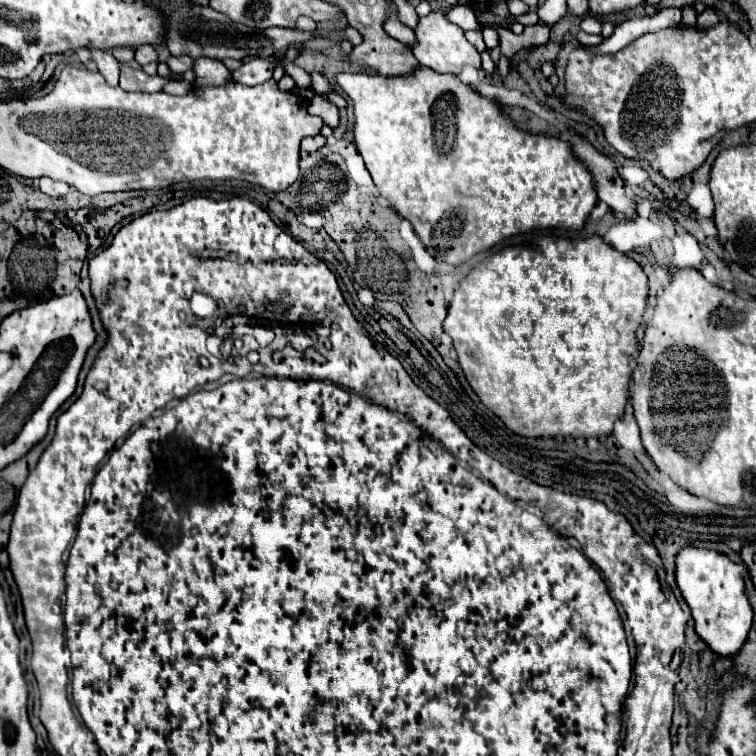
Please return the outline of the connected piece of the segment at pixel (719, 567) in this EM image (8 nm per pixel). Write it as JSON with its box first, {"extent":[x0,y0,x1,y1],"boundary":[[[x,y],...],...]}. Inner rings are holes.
{"extent":[676,546,752,656],"boundary":[[[684,546],[676,554],[676,584],[692,610],[698,636],[722,656],[736,654],[752,626],[752,610],[744,590],[742,566],[722,552]]]}

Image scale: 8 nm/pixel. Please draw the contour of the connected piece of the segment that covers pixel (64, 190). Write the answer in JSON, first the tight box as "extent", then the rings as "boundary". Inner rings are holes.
{"extent":[38,178,68,196],"boundary":[[[40,178],[38,180],[38,186],[40,186],[40,190],[44,192],[44,194],[48,194],[48,196],[66,196],[68,194],[68,184],[66,182],[60,182],[60,180],[52,180],[52,178]]]}

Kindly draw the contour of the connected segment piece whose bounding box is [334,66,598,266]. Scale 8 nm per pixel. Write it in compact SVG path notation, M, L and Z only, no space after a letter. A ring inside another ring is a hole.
M418 66L414 74L402 78L340 72L334 80L354 104L354 140L380 196L412 222L418 238L436 260L458 266L508 236L538 228L580 230L598 200L594 178L574 156L570 142L518 128L496 98L482 96L454 74L438 74Z

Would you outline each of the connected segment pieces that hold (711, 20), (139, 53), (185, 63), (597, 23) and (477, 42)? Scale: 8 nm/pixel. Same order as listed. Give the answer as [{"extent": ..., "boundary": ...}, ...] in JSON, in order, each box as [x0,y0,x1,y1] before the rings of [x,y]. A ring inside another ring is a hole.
[{"extent":[698,8,718,28],"boundary":[[[706,8],[702,14],[698,14],[698,28],[710,28],[718,22],[718,16],[714,8]]]},{"extent":[136,46,156,66],"boundary":[[[138,46],[136,48],[136,62],[140,64],[140,66],[144,66],[144,64],[148,64],[148,62],[152,62],[152,60],[156,60],[156,50],[152,48],[152,46]]]},{"extent":[166,56,194,74],"boundary":[[[170,56],[166,64],[168,64],[168,68],[170,68],[174,74],[184,74],[186,70],[190,70],[190,68],[192,68],[194,60],[192,60],[192,58],[188,58],[188,56],[186,56],[186,58],[172,58],[172,56]]]},{"extent":[580,16,602,34],"boundary":[[[586,16],[580,23],[580,28],[589,34],[600,34],[602,22],[596,16]]]},{"extent":[465,29,486,53],"boundary":[[[482,29],[466,31],[465,37],[471,44],[474,45],[479,53],[486,50],[486,45],[482,37]]]}]

